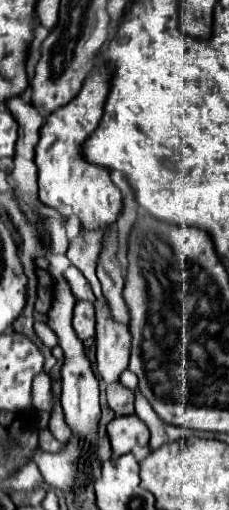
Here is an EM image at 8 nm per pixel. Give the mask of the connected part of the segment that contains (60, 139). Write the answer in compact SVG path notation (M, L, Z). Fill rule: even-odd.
M95 67L85 79L79 95L45 119L45 125L41 127L41 139L35 147L35 165L39 171L39 201L45 207L55 209L65 221L75 215L81 223L81 229L87 231L111 227L123 209L121 191L111 181L109 171L87 163L81 155L83 141L95 131L103 115L103 105L109 89L107 79L107 69Z

